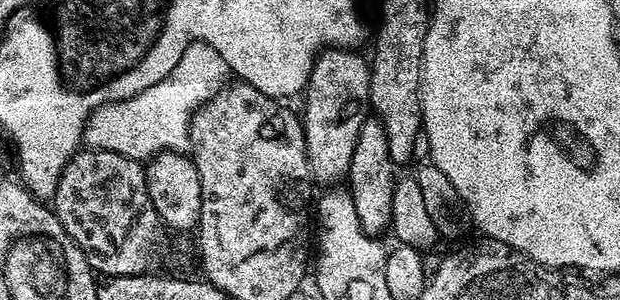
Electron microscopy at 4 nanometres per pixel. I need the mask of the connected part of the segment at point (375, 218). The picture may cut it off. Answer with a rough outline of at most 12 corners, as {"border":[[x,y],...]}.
{"border":[[379,121],[361,127],[347,176],[362,229],[390,228],[397,166]]}

